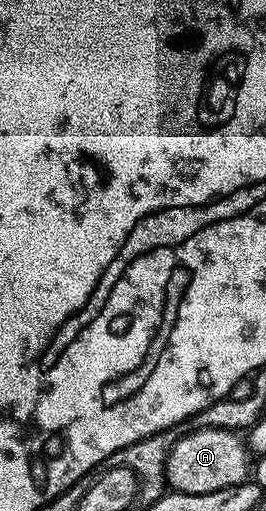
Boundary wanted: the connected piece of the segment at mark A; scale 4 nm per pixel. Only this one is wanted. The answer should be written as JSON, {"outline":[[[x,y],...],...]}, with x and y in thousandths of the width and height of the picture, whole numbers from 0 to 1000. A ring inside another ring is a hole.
{"outline":[[[748,836],[662,857],[617,896],[617,935],[650,961],[684,967],[823,961],[917,943],[940,928],[940,881],[891,843]]]}

